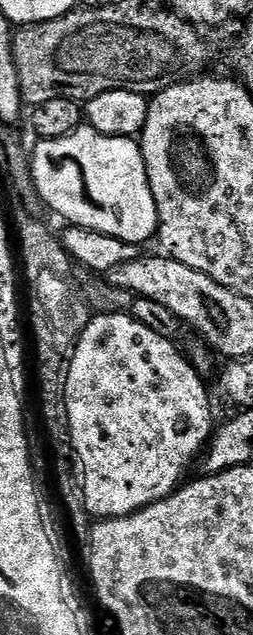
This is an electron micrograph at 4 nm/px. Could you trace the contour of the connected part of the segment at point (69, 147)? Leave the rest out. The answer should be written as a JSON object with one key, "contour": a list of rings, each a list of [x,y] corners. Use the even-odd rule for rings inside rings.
{"contour":[[[81,127],[62,138],[39,140],[31,161],[36,191],[50,213],[59,213],[70,225],[112,235],[139,247],[158,231],[156,199],[148,179],[142,147],[129,137],[105,137]]]}

